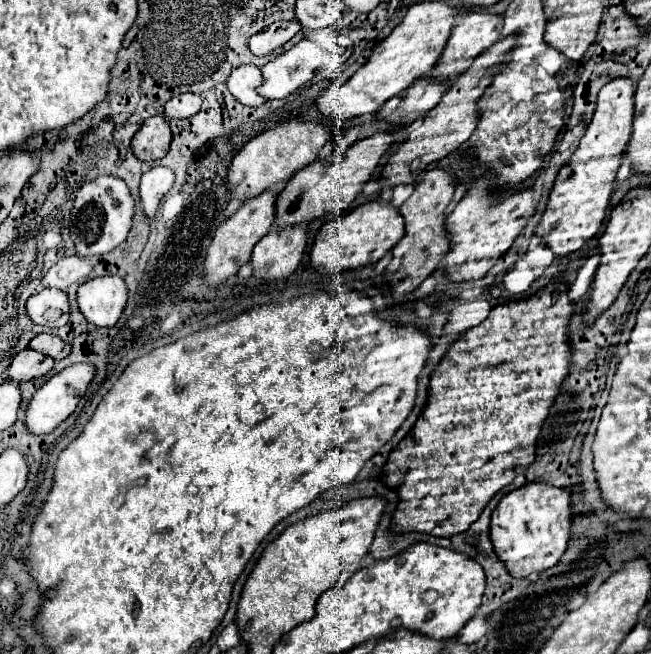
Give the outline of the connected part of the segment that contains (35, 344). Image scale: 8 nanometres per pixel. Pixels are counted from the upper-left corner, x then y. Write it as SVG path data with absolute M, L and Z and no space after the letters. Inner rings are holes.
M38 334L38 336L34 336L30 340L28 348L36 350L36 352L42 352L42 354L46 354L46 356L50 356L50 358L54 358L58 362L58 360L68 356L72 346L68 342L64 342L62 338L54 336L54 334Z

